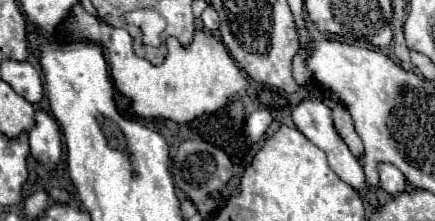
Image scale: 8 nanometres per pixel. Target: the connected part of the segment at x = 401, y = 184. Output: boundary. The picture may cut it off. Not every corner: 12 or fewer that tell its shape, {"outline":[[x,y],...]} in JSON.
{"outline":[[390,163],[378,165],[380,187],[390,193],[406,189],[406,177]]}

